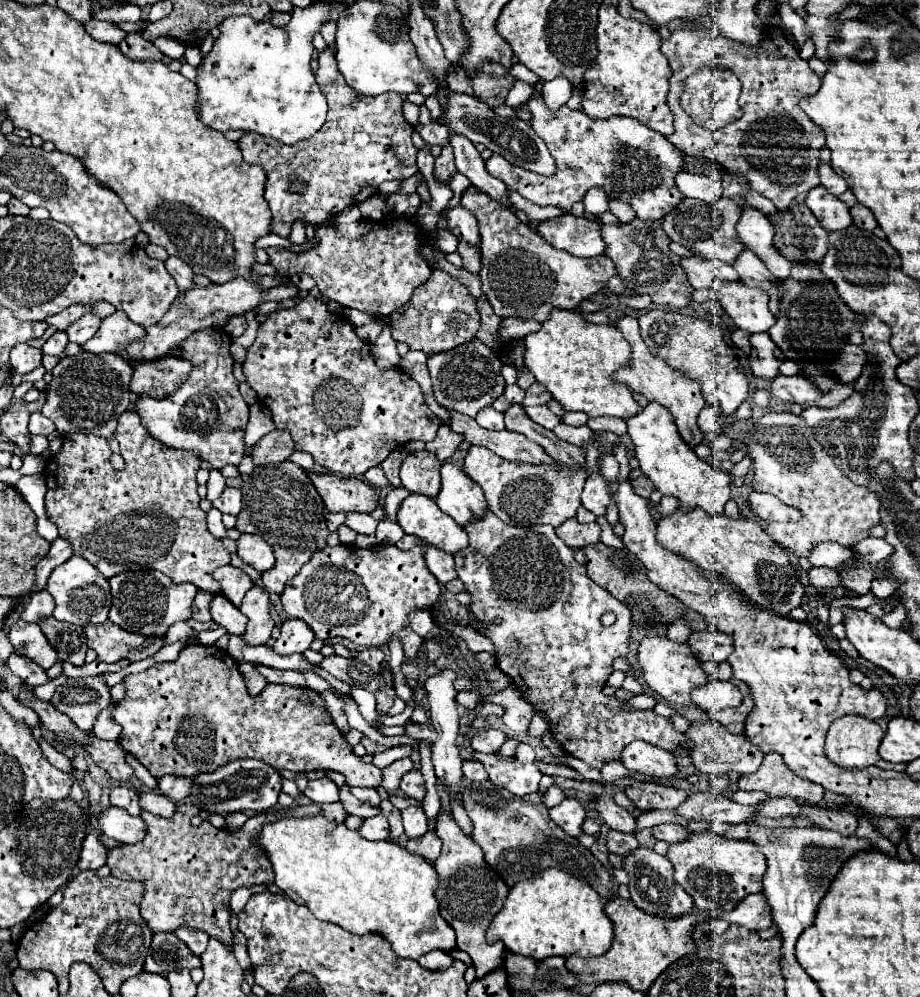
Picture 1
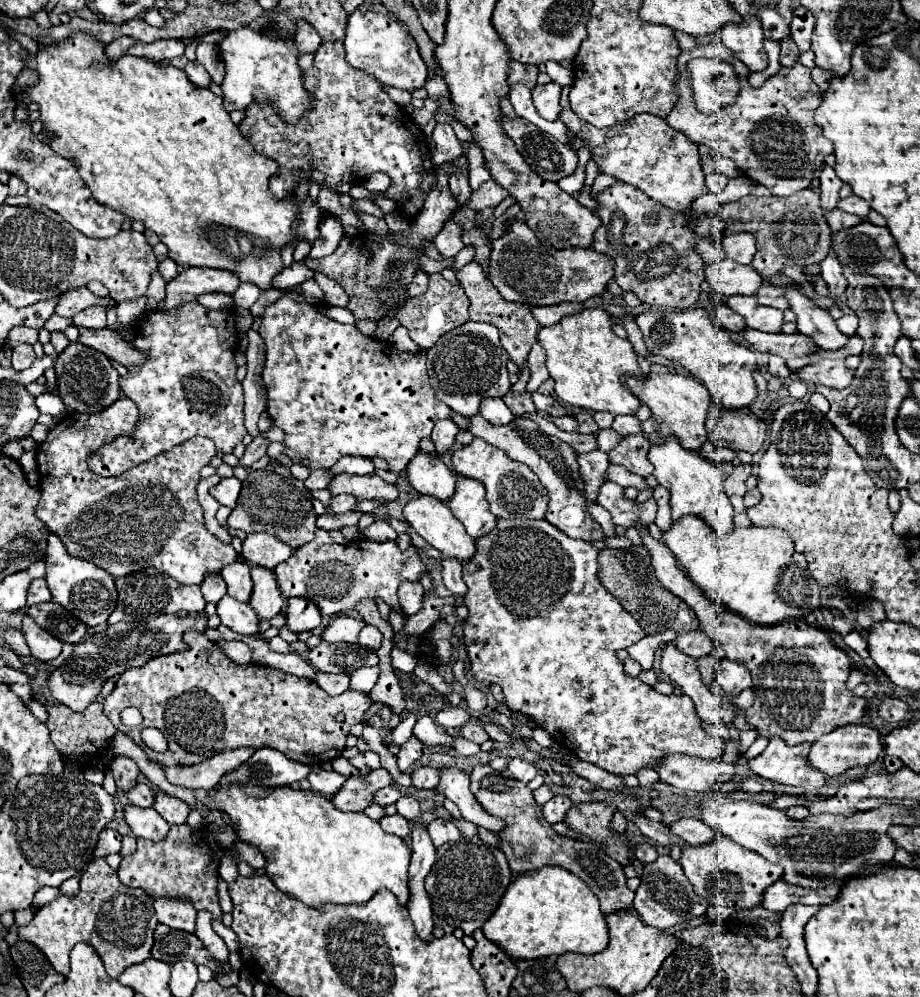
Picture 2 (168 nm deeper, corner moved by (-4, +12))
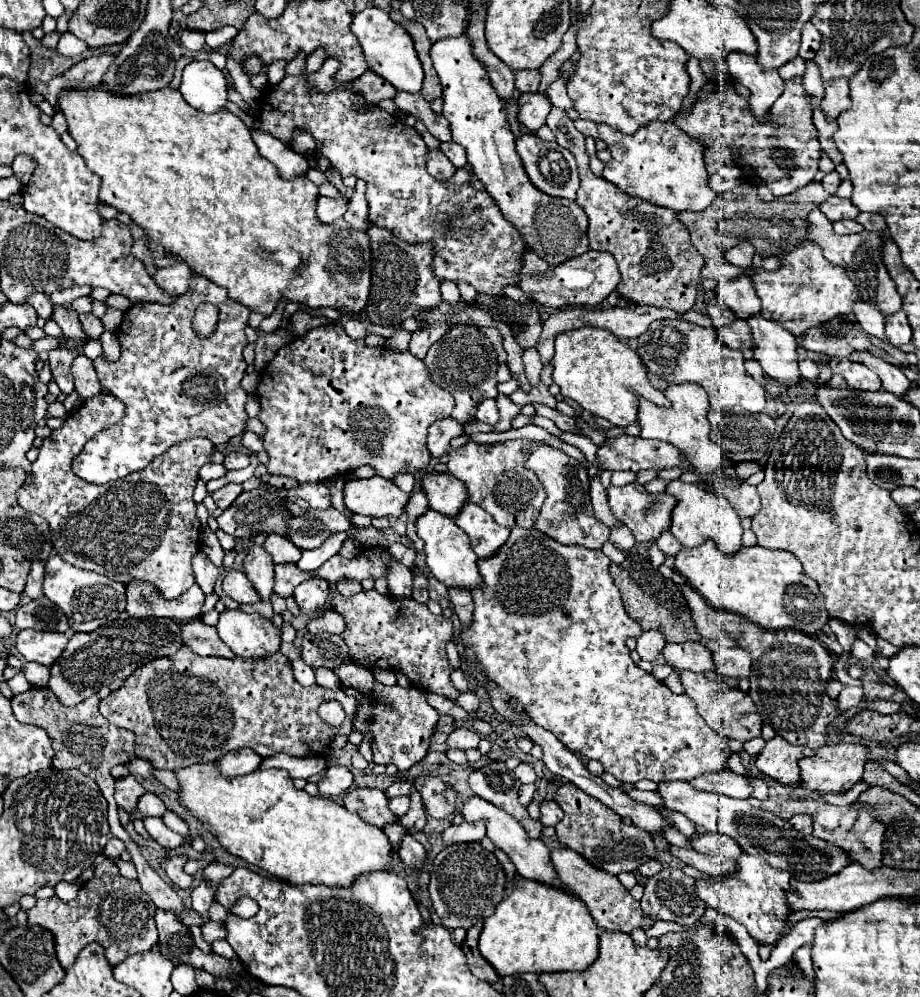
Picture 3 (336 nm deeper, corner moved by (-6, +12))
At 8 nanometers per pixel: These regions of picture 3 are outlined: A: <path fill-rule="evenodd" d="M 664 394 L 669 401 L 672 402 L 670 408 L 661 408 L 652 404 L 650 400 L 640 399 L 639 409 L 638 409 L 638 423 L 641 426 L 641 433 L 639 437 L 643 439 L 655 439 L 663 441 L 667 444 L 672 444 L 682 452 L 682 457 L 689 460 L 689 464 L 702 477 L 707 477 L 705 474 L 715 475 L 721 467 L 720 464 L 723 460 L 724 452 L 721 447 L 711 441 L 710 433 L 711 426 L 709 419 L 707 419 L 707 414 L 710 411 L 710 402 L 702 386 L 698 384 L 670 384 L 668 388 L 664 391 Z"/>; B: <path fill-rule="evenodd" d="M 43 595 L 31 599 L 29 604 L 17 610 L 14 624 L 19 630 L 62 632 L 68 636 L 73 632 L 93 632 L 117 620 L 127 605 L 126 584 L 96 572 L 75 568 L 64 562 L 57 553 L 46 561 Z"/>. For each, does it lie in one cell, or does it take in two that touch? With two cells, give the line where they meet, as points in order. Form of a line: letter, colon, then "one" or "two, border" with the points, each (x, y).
A: one
B: two, border (43, 596), (50, 599), (62, 611), (69, 627), (73, 631)

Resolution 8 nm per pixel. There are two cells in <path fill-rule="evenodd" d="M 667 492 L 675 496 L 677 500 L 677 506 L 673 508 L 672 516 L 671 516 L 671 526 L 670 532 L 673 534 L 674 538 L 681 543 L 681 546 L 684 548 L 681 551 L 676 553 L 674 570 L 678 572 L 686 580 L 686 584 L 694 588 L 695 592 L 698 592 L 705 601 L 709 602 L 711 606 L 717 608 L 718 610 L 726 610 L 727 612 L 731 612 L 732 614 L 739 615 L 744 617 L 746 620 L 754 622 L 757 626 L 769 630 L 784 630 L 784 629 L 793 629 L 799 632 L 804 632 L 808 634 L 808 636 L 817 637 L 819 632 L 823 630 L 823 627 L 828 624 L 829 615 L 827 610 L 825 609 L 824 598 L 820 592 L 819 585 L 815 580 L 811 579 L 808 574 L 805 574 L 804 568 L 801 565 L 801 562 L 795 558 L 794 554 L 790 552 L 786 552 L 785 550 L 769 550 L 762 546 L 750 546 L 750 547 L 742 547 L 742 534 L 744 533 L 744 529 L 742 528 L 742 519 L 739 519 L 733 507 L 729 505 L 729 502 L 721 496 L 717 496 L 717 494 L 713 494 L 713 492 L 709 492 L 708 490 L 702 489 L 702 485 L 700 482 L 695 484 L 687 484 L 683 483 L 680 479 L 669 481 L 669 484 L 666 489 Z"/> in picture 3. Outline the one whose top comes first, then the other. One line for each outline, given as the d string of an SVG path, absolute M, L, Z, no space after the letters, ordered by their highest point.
M680 479L669 481L667 492L675 496L677 506L673 508L670 532L684 548L697 548L707 539L713 540L719 552L734 555L742 547L742 519L739 519L729 502L713 492L702 489L700 482L683 483Z
M707 539L697 548L682 548L674 557L674 570L718 610L744 617L765 630L793 629L813 637L828 624L829 615L819 585L805 574L801 562L790 552L756 545L741 547L734 555L724 555L713 540Z

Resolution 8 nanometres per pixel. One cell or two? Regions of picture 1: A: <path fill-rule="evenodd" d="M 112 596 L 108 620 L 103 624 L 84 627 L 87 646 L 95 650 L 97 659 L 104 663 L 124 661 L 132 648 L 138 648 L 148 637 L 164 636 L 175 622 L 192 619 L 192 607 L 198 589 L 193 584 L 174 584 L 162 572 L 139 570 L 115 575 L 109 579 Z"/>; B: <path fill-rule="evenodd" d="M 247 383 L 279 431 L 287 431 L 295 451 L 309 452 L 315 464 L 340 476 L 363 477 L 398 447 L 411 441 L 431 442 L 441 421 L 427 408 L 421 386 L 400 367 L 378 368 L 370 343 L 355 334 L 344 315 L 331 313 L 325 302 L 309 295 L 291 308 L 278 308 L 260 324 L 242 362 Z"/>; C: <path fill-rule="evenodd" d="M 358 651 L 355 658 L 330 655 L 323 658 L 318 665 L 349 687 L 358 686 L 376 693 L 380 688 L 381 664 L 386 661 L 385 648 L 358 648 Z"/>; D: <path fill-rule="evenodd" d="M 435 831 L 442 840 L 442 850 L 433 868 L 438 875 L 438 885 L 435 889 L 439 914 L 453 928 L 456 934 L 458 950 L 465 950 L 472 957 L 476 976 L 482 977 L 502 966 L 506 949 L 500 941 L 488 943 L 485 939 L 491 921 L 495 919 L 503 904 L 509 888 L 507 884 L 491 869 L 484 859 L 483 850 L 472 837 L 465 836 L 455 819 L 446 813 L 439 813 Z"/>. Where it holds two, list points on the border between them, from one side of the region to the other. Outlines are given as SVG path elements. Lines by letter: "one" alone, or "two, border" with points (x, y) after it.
A: two, border (108, 620), (128, 631), (148, 636)
B: one
C: one
D: one

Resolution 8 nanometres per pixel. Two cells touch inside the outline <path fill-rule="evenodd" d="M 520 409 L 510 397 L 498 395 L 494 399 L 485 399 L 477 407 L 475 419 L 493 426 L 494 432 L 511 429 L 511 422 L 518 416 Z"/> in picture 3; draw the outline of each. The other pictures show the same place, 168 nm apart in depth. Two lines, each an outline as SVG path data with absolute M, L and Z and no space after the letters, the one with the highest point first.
M498 395L494 399L499 413L499 422L493 426L493 430L494 432L505 432L512 428L511 422L518 416L520 409L508 396Z
M485 399L477 407L477 413L475 413L475 419L485 424L495 426L499 422L499 413L495 399Z

